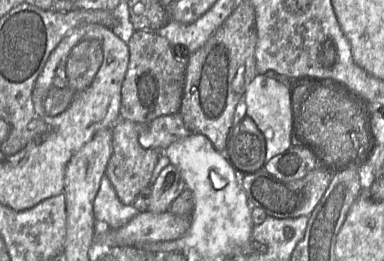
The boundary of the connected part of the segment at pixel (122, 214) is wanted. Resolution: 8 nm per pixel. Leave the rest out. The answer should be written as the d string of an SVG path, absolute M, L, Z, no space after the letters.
M105 174L93 203L94 215L98 225L110 229L121 228L140 213L132 204L123 204Z

